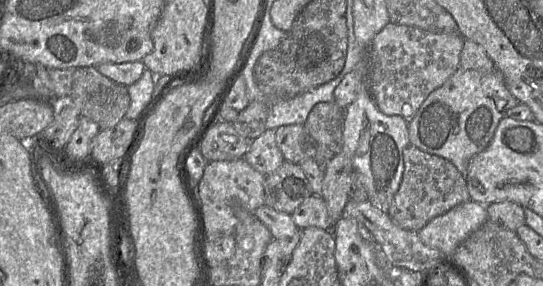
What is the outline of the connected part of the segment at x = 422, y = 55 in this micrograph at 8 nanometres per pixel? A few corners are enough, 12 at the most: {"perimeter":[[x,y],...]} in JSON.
{"perimeter":[[389,22],[367,50],[379,110],[407,123],[460,68],[461,34]]}

